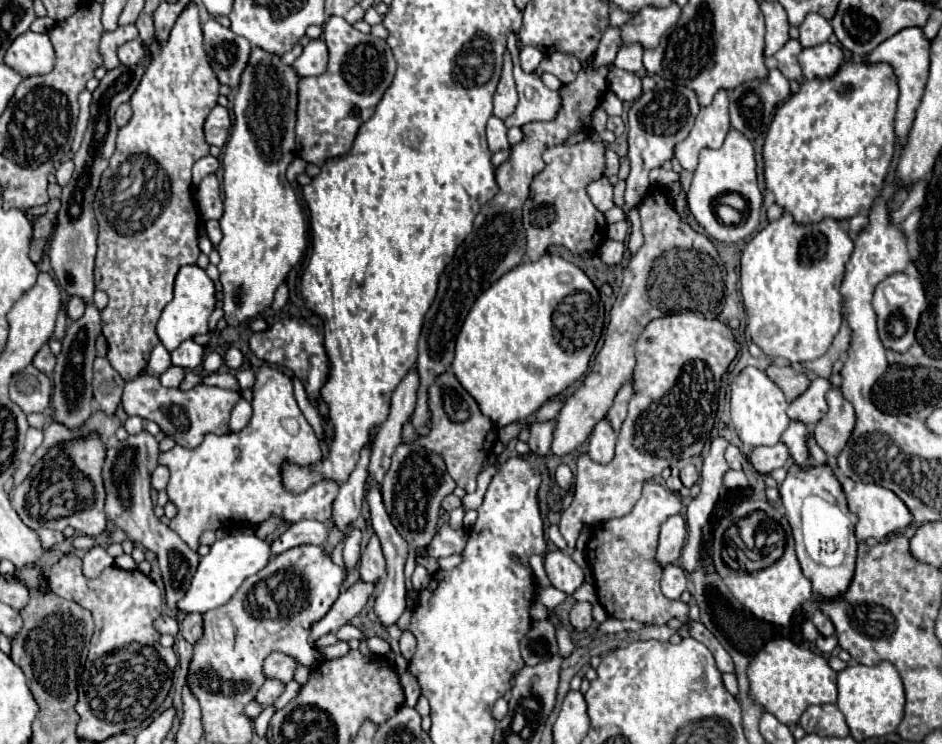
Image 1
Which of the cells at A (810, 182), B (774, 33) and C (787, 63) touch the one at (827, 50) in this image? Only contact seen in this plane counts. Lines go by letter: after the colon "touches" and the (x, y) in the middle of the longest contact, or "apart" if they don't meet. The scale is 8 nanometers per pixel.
A: touches (825, 77)
B: apart
C: touches (800, 65)

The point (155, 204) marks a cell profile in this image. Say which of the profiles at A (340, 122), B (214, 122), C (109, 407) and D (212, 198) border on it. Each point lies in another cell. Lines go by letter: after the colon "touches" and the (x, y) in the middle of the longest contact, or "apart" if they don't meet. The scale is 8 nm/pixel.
A: apart
B: touches (203, 125)
C: touches (115, 370)
D: touches (196, 205)

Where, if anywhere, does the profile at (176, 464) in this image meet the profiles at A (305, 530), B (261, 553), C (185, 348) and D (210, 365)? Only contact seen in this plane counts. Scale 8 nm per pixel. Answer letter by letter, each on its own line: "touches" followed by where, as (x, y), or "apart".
A: touches (310, 519)
B: touches (243, 530)
C: apart
D: apart

